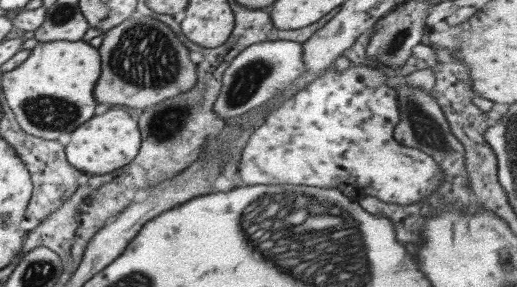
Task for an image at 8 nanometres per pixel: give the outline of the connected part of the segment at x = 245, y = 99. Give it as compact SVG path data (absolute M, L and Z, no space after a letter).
M260 42L243 48L224 69L212 110L224 121L254 109L284 90L304 72L300 42Z

